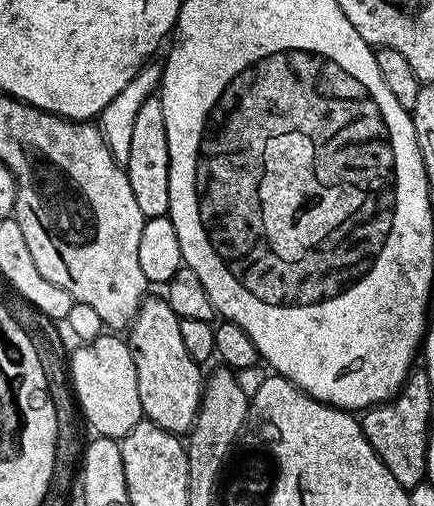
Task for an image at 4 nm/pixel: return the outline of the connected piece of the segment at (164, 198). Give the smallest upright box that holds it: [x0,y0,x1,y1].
[123,97,169,218]

